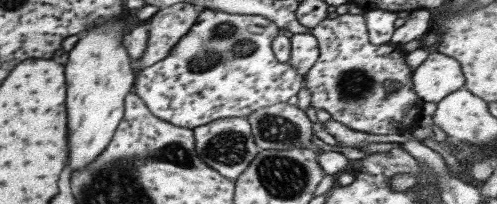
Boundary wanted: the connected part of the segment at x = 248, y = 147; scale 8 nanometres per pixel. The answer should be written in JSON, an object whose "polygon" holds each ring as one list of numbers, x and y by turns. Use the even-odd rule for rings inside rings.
{"polygon":[[226,117,212,120,208,124,193,128,192,136,194,137,195,155,198,156,198,159,206,164,206,167,212,168,231,181,248,167,258,152,245,117]]}

